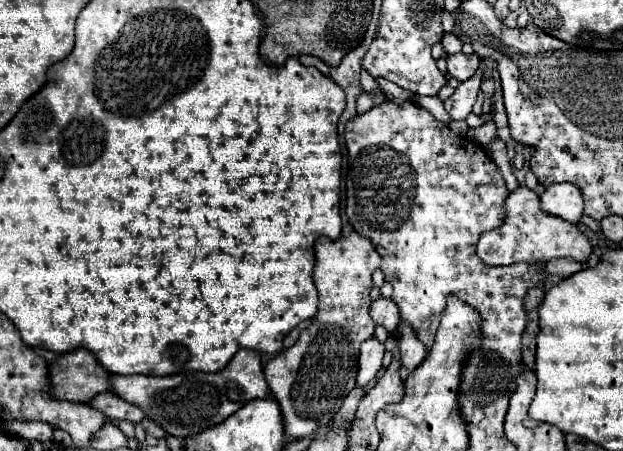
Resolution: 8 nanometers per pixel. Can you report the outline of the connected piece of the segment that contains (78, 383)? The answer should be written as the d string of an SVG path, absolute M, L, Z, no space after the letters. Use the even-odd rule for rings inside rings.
M75 350L75 352L67 352L61 354L59 360L49 366L49 386L51 392L55 394L55 398L59 400L69 400L69 402L81 402L87 404L89 400L93 400L95 396L109 392L109 372L97 362L97 358L89 352L89 350Z

